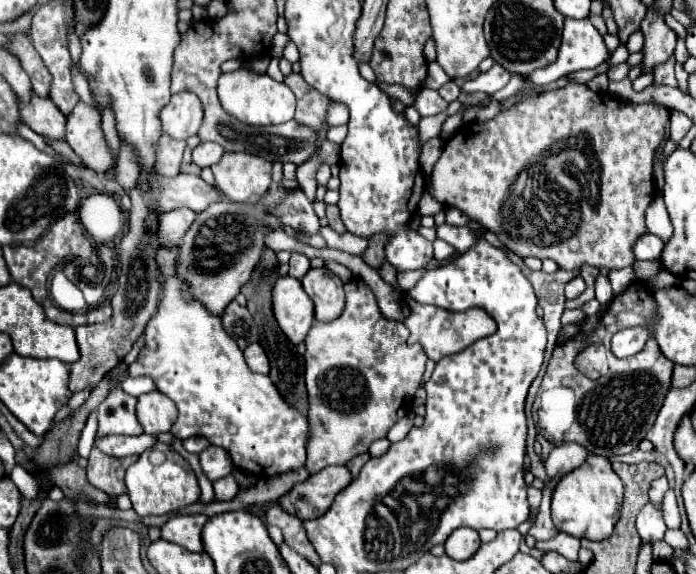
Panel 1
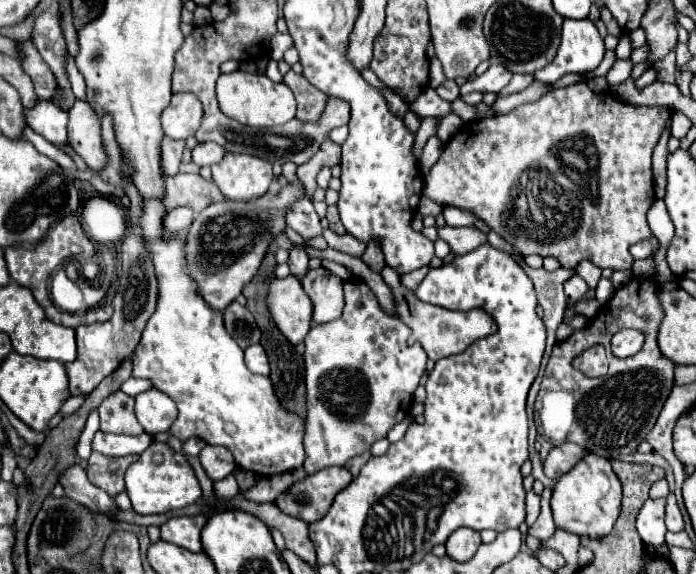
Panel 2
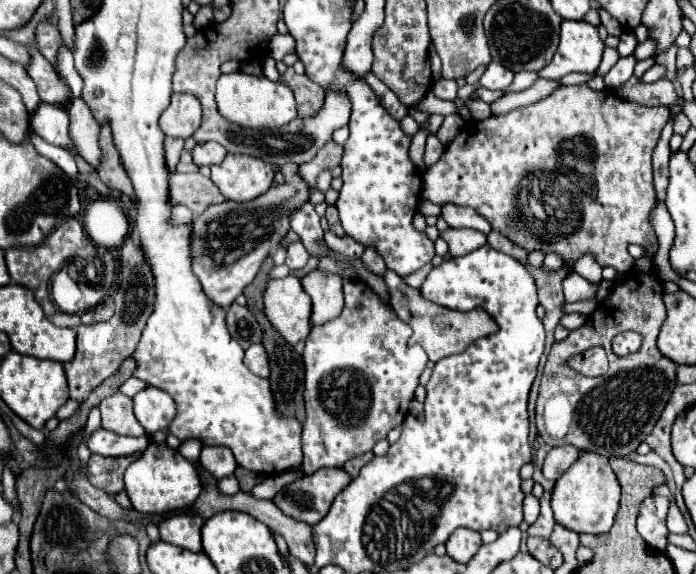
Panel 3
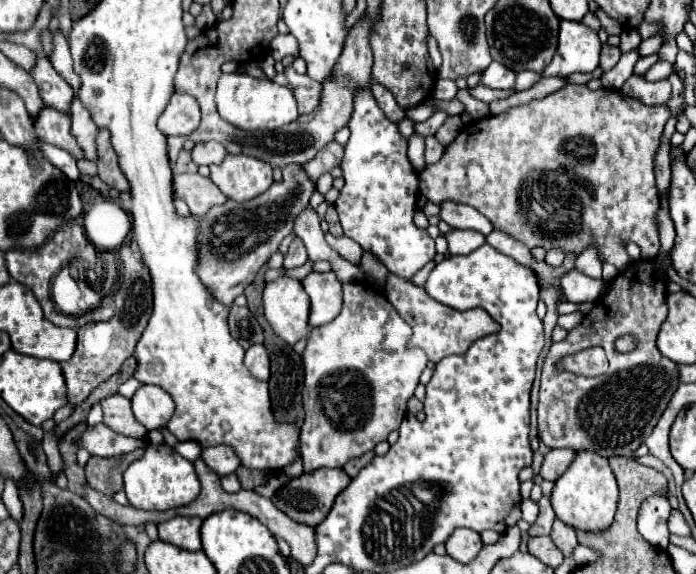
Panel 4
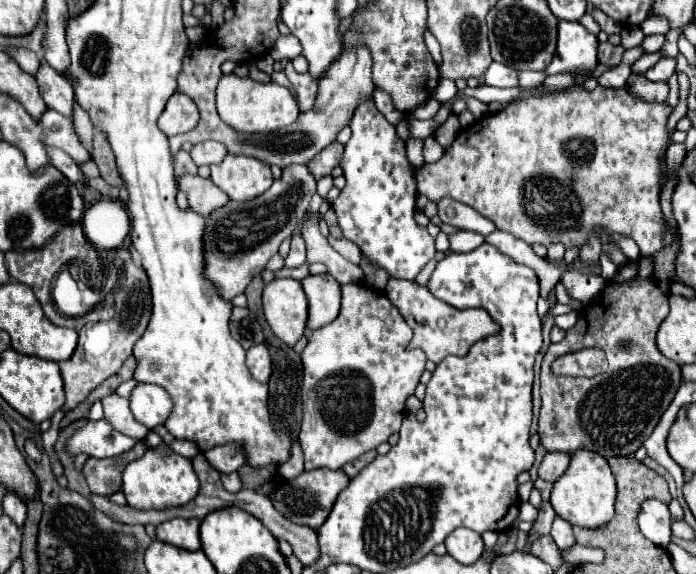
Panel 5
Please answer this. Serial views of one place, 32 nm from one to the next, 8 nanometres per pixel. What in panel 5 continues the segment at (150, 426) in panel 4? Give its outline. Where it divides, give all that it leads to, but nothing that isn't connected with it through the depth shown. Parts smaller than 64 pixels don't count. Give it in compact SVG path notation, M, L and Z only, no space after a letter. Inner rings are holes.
M138 384L130 396L130 408L138 422L142 422L148 430L164 424L174 404L168 392L154 384Z

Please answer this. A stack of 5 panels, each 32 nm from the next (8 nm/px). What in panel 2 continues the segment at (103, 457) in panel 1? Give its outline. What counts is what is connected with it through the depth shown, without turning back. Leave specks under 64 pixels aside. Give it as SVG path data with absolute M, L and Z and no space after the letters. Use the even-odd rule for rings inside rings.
M94 450L86 466L88 480L114 498L116 494L124 492L124 472L136 460L138 460L136 454L124 458L110 458Z

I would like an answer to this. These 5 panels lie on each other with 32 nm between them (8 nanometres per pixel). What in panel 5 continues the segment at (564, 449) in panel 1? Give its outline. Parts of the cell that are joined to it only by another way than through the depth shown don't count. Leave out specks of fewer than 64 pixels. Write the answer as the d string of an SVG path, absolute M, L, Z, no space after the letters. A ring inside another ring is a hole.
M548 452L538 468L538 476L546 482L556 482L560 474L568 468L572 454L570 452Z

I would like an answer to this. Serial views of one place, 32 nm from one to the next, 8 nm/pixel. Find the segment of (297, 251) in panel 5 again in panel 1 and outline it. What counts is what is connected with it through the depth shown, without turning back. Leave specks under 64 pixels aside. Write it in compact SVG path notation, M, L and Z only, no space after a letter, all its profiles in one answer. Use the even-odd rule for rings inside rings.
M292 254L290 258L290 276L296 280L302 280L302 276L310 270L310 260L304 254Z

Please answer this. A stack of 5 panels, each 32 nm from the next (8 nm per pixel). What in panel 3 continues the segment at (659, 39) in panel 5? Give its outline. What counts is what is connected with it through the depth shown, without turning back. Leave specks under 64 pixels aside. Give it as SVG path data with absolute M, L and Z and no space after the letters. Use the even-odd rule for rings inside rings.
M647 39L645 42L639 44L636 47L634 55L637 61L640 61L650 56L653 56L655 54L655 50L656 50L656 42L654 42L654 40Z

